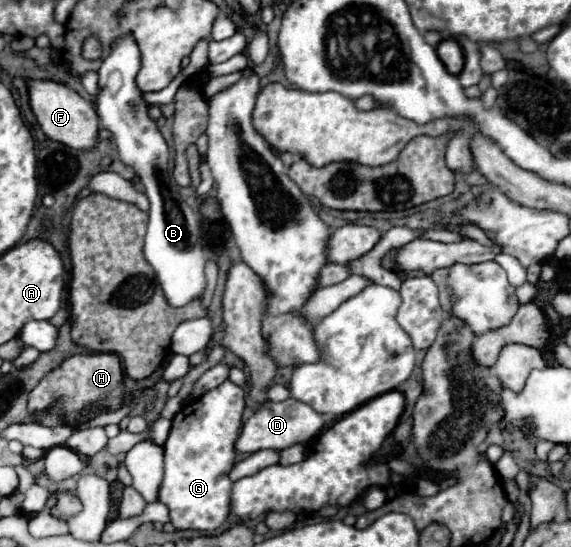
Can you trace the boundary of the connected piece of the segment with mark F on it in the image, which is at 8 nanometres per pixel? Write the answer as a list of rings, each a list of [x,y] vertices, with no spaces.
[[[30,79],[26,81],[28,87],[28,101],[30,101],[30,109],[40,125],[40,129],[44,131],[44,135],[52,141],[58,141],[66,147],[72,149],[92,149],[98,141],[98,115],[92,103],[88,103],[86,99],[82,99],[76,91],[72,91],[70,87],[56,83],[56,81],[48,81],[48,79]]]

